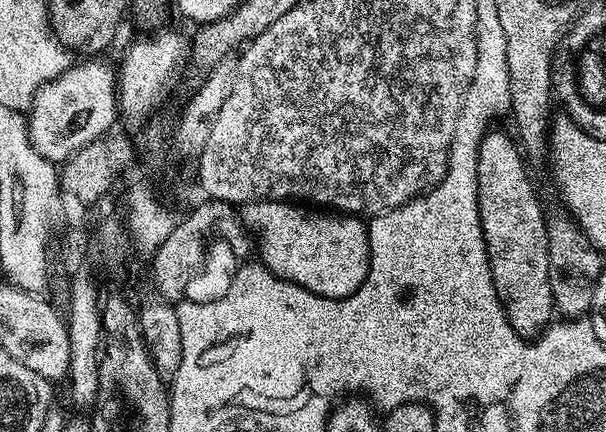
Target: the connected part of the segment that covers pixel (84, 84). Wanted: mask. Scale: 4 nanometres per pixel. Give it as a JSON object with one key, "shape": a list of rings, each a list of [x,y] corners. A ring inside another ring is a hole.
{"shape":[[[88,58],[80,62],[84,64],[73,63],[60,77],[46,81],[33,98],[27,113],[29,140],[42,158],[57,166],[90,142],[101,139],[118,120],[118,72],[100,60]]]}

